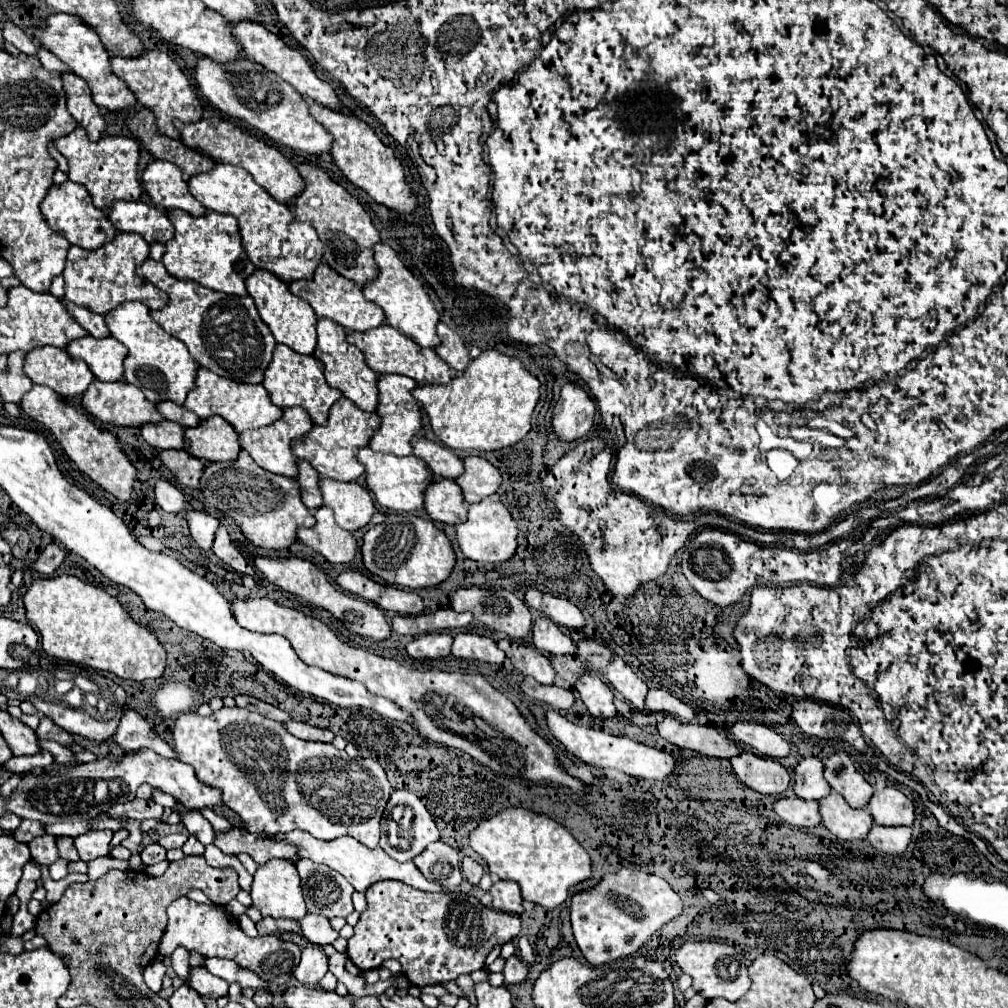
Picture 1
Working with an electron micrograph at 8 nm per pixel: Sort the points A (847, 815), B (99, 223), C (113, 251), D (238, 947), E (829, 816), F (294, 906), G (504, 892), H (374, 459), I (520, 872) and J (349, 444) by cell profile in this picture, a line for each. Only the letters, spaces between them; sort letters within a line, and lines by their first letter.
A E
B
C
D
F
G
H
I
J

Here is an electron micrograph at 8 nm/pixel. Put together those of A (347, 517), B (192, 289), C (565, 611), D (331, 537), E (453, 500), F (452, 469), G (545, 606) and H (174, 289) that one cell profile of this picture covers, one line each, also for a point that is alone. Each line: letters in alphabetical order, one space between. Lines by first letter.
A
B H
C G
D
E
F

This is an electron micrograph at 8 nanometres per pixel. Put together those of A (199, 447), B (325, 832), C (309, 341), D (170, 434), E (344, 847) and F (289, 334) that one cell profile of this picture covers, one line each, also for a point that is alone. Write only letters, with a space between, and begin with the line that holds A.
A
B
C F
D
E

